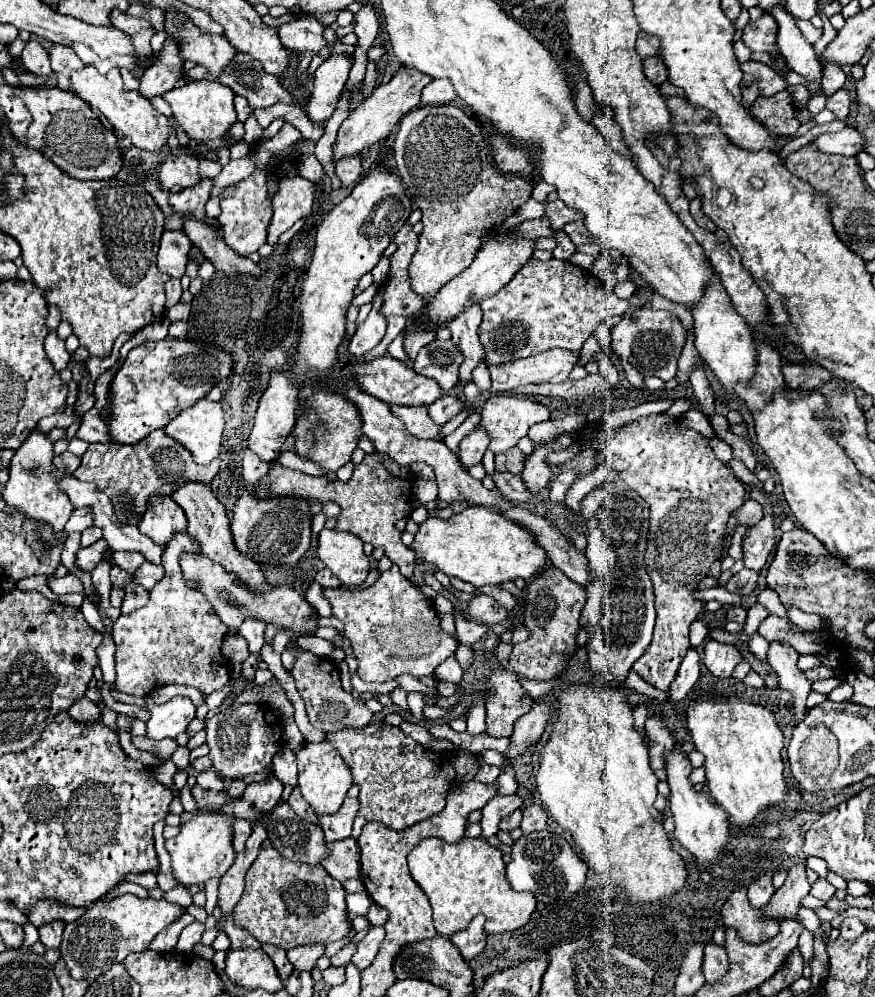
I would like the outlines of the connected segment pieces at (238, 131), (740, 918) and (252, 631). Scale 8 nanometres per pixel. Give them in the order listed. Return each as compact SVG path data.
M235 121L235 123L231 125L231 129L227 129L221 139L225 141L225 147L229 149L233 143L241 143L241 141L243 141L243 135L245 135L243 123L241 123L241 121Z
M737 889L729 903L721 909L727 929L735 929L737 937L751 945L761 945L779 933L779 921L765 921L761 909L753 909L747 899L747 889Z
M253 619L245 621L239 627L239 635L243 635L243 639L249 643L249 651L253 655L261 655L261 647L265 645L263 631L265 631L265 623L259 623L259 621L253 621Z

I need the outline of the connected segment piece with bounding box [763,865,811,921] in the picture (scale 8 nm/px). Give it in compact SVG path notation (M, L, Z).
M793 865L789 869L787 881L783 883L783 887L779 887L775 891L775 895L771 897L771 901L763 907L763 915L765 917L773 917L773 919L791 919L797 915L797 911L801 909L801 899L805 895L809 895L809 881L805 875L805 865Z

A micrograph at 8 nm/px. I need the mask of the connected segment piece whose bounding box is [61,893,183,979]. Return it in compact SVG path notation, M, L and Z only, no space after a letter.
M131 893L119 895L111 901L99 899L75 923L65 925L61 957L75 979L95 979L101 973L109 971L111 965L121 963L129 953L147 949L153 937L171 921L175 921L181 913L183 909L179 905L173 905L165 899L141 899Z

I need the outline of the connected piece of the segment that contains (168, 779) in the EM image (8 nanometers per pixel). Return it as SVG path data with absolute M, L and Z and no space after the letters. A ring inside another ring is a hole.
M165 761L165 763L161 763L159 767L155 767L151 773L153 773L153 777L159 779L163 785L171 787L171 783L173 783L173 771L177 771L177 767L175 767L171 761Z

